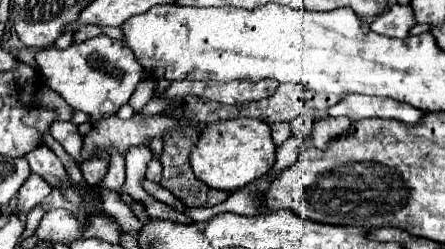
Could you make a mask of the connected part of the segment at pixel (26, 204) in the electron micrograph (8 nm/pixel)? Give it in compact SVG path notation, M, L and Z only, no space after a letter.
M32 174L22 188L18 190L18 208L20 208L20 218L26 218L26 214L38 206L48 194L50 194L50 184L44 178L38 178L36 174Z

